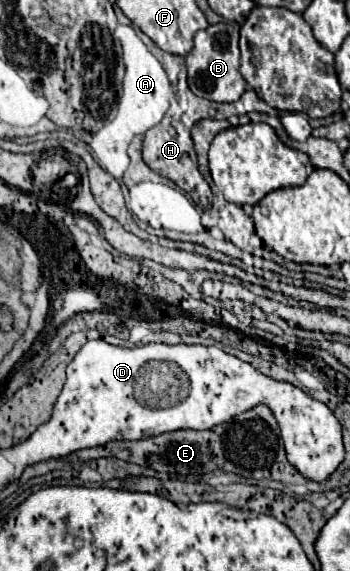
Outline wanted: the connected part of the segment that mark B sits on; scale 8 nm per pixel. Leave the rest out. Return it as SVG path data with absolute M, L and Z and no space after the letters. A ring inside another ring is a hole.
M211 24L195 34L195 50L187 54L187 82L193 94L213 102L235 102L245 92L247 82L239 72L239 32L233 24Z

